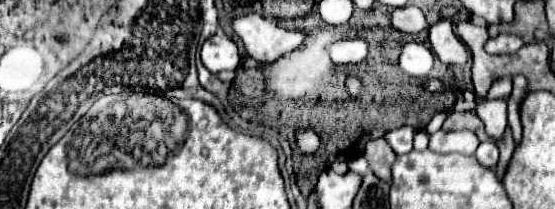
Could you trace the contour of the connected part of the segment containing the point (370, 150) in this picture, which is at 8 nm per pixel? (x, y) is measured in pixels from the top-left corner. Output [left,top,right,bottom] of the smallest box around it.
[365,137,395,179]

